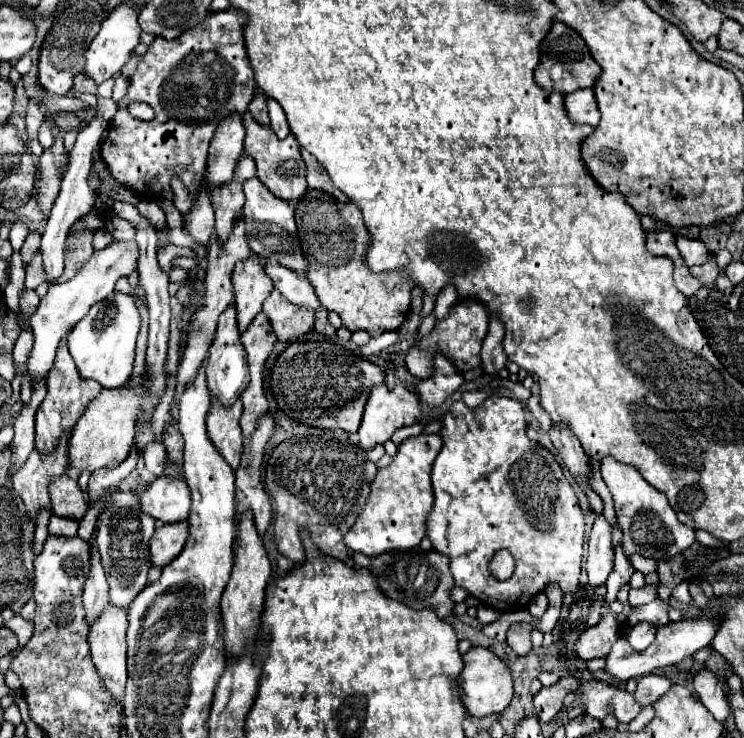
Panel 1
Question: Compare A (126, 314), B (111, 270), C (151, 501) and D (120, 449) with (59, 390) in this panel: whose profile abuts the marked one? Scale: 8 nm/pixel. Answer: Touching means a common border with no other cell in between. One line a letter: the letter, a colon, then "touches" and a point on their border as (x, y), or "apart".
A: touches (76, 367)
B: touches (54, 359)
C: apart
D: touches (85, 410)

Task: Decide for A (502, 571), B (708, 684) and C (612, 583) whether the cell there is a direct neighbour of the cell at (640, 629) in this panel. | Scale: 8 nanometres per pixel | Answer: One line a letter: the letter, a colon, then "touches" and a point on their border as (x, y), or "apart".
A: apart
B: apart
C: apart

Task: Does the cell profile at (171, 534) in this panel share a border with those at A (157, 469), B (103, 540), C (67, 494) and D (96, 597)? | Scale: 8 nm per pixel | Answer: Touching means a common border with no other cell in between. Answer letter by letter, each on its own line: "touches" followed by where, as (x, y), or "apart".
A: apart
B: touches (148, 548)
C: apart
D: apart

